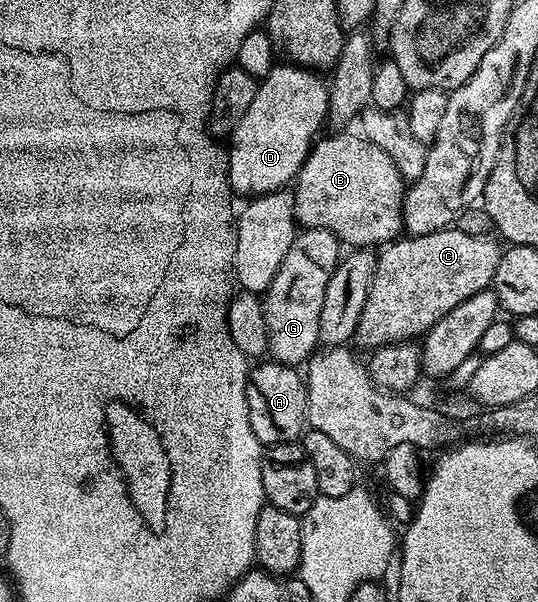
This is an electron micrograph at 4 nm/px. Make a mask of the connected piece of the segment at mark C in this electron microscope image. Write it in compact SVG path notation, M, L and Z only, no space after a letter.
M456 229L426 235L409 235L388 244L377 255L375 277L369 286L367 305L363 305L363 317L359 317L356 342L361 342L363 346L369 347L368 349L376 349L388 343L403 343L424 336L440 318L450 313L451 309L492 284L502 250L502 244L488 234L468 235Z

